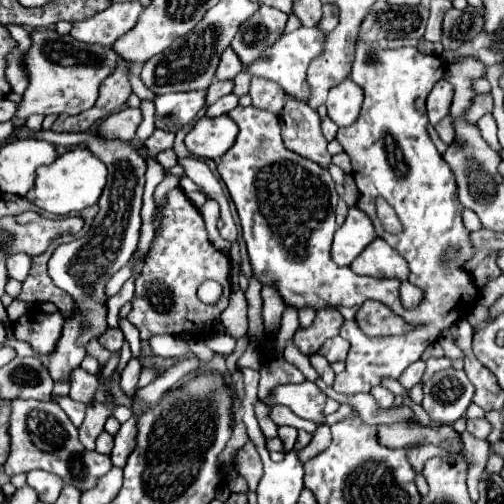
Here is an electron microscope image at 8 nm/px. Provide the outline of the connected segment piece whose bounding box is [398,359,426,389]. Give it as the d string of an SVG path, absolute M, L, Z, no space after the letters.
M420 359L420 361L412 363L412 365L398 377L398 381L400 381L400 385L402 385L404 389L410 389L410 387L422 383L422 375L424 375L424 371L426 371L426 363Z

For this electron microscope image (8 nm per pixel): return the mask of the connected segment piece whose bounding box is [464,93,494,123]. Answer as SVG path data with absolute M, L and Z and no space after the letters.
M490 93L474 95L474 99L472 99L468 111L464 113L464 117L466 117L468 121L476 123L484 113L490 113L490 111L492 111L492 105L494 105L494 101L492 101L492 95L490 95Z

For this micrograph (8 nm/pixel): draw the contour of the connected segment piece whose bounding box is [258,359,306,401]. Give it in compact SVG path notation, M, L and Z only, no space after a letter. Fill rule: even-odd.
M276 359L276 361L270 361L270 363L264 363L262 369L260 369L260 385L258 385L258 399L264 401L268 391L278 387L278 385L284 385L284 383L304 383L304 375L294 367L294 365L288 365L286 359Z

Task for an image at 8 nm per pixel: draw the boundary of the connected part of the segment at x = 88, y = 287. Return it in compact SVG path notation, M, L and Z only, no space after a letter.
M25 125L14 129L18 140L44 139L52 145L78 145L84 143L100 161L108 167L108 183L100 195L100 211L90 227L90 231L66 245L60 245L50 261L48 261L48 275L56 287L66 291L76 301L76 315L64 323L64 331L60 337L60 347L56 349L56 357L48 361L48 371L56 383L70 383L70 375L74 369L82 365L84 343L90 337L98 337L106 331L106 295L104 285L108 279L120 271L132 257L138 245L140 233L140 209L142 209L142 191L144 191L144 173L146 161L128 145L120 141L102 141L94 133L54 133L54 131L34 131Z

